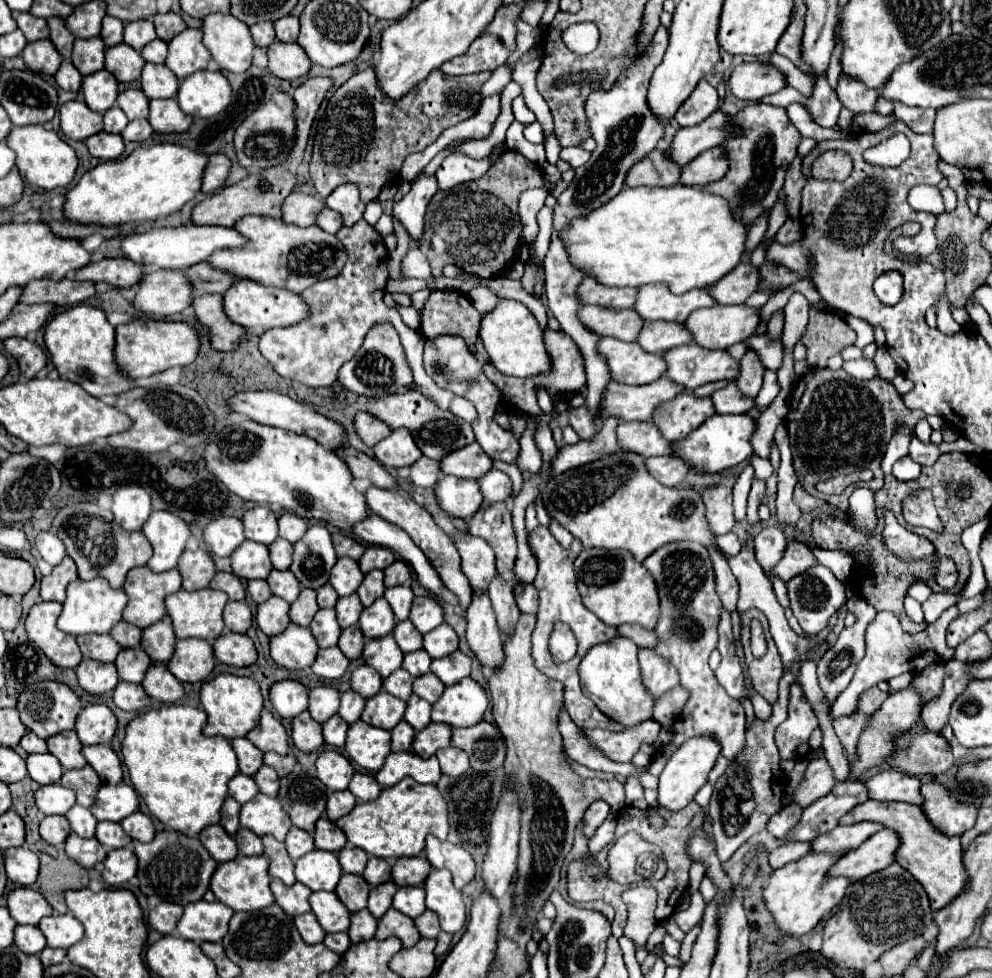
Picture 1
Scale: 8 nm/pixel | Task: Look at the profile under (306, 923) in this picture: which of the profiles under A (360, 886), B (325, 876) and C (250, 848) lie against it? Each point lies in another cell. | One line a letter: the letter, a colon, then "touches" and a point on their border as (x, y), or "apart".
A: apart
B: apart
C: apart

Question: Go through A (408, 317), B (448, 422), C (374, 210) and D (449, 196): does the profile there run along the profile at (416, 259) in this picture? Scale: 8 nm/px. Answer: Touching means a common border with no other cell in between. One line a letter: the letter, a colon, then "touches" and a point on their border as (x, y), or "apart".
A: apart
B: apart
C: apart
D: touches (426, 258)

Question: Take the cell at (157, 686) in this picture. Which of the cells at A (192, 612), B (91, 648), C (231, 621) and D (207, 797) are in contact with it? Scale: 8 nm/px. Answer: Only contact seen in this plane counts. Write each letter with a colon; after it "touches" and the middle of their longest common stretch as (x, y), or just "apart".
A: apart
B: apart
C: apart
D: touches (167, 703)

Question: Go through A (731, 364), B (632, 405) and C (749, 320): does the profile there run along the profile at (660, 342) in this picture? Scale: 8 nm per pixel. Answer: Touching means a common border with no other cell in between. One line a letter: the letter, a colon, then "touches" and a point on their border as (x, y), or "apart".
A: touches (679, 345)
B: apart
C: touches (689, 331)

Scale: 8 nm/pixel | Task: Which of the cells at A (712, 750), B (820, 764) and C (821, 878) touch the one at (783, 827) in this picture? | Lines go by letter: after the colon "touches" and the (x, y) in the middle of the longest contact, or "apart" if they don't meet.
A: apart
B: touches (798, 804)
C: apart

